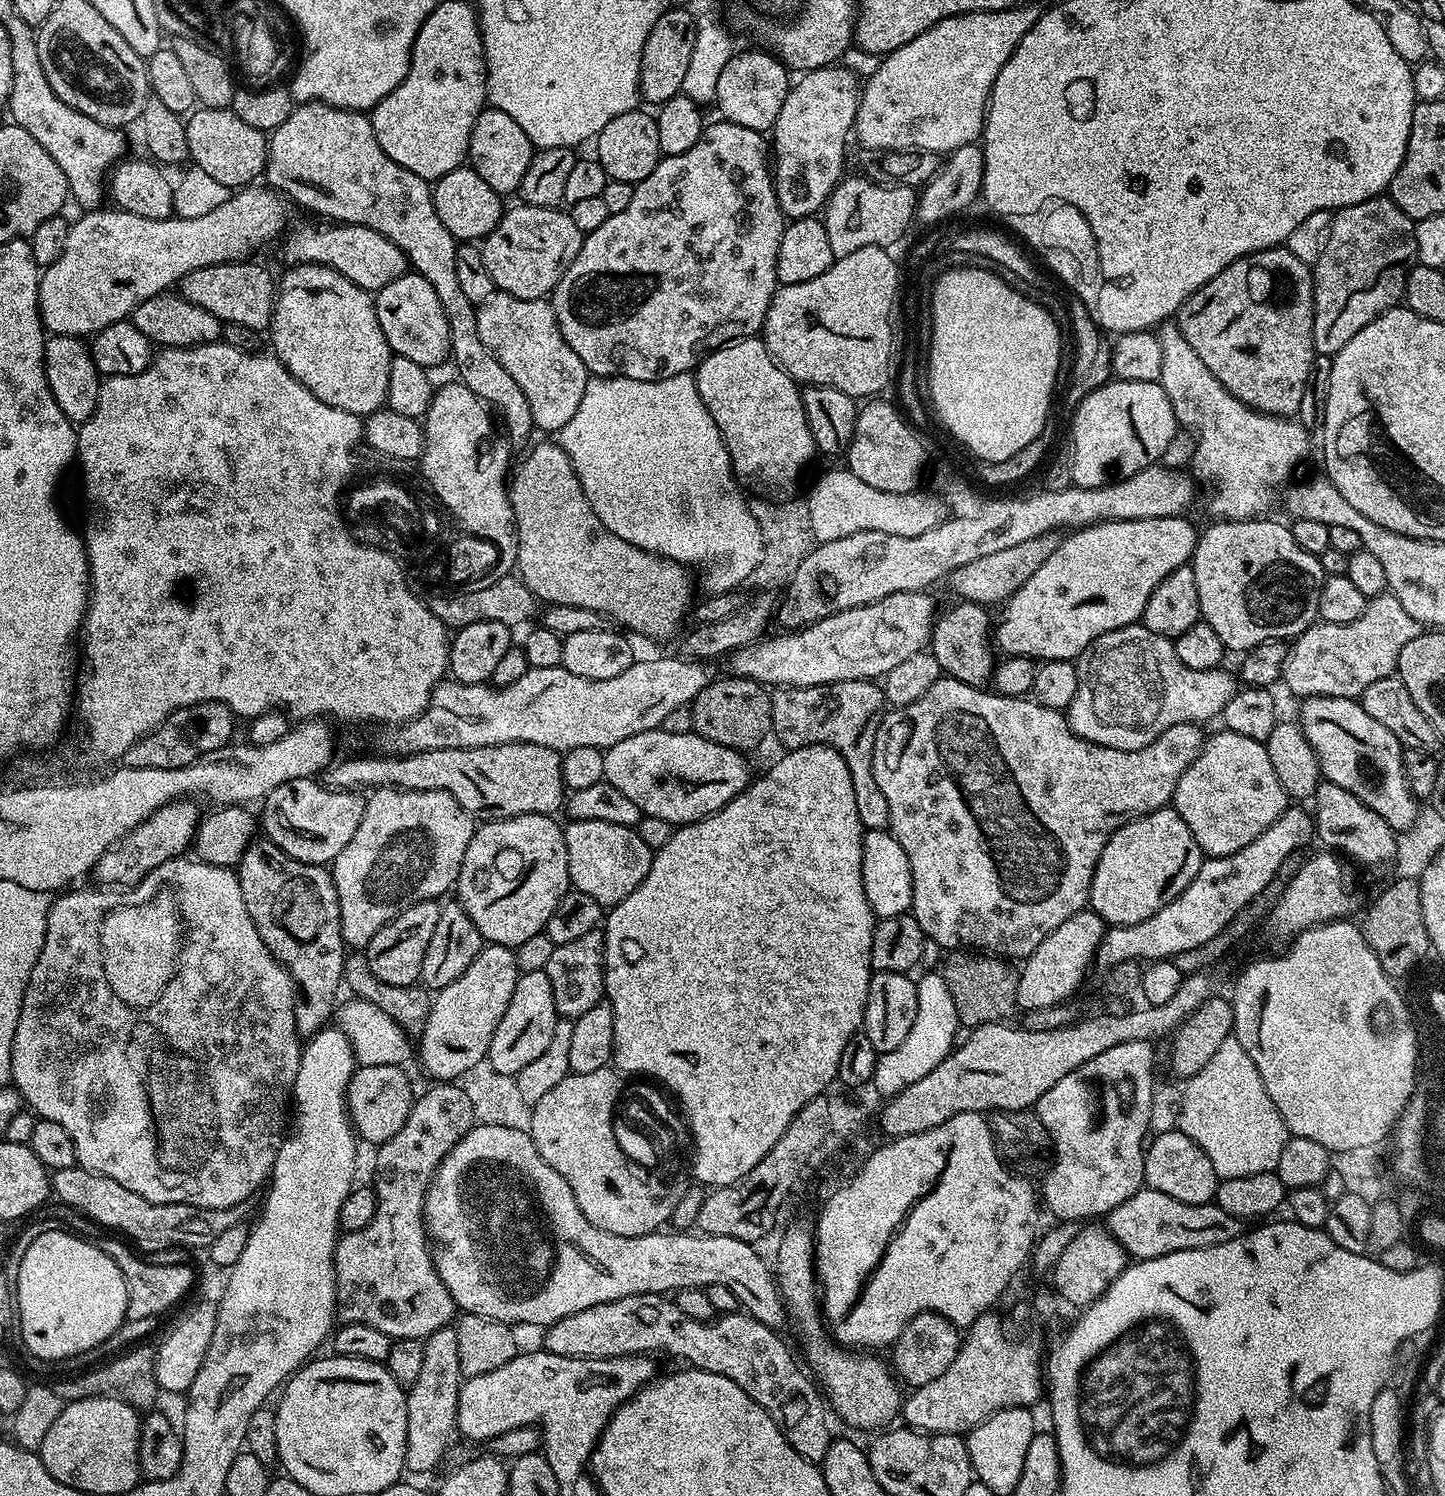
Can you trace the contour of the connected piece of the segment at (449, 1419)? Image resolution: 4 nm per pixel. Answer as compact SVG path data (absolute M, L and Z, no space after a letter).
M449 1326L434 1330L422 1341L422 1371L418 1374L418 1382L407 1389L406 1395L406 1454L404 1467L411 1472L428 1472L436 1467L448 1443L452 1440L452 1432L457 1431L456 1411L460 1397L462 1377L458 1366L458 1334L455 1327Z

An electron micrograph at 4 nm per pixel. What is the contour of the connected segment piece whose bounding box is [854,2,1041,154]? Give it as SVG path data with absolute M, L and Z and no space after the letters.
M1028 2L1019 8L997 12L967 12L946 18L930 30L918 34L906 46L888 53L876 71L867 77L860 94L860 105L854 125L854 136L868 148L885 152L935 152L947 154L981 139L988 110L988 97L1018 42L1034 26L1041 9Z

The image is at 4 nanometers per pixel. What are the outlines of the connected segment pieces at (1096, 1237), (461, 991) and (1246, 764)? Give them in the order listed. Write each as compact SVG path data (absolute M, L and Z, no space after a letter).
M1096 1226L1081 1227L1084 1229L1081 1232L1079 1229L1073 1235L1070 1246L1066 1246L1066 1250L1062 1250L1062 1258L1058 1258L1058 1262L1050 1269L1051 1287L1070 1306L1093 1304L1124 1273L1130 1263L1128 1253L1112 1237L1112 1233L1108 1231L1107 1227L1092 1227Z
M488 944L481 948L478 958L474 958L474 962L466 966L462 978L450 982L450 986L439 989L435 993L432 1008L424 1023L424 1030L418 1037L420 1064L433 1076L433 1081L456 1082L470 1066L485 1060L494 1030L498 1030L498 1022L502 1022L502 1014L506 1014L510 994L514 994L514 986L520 974L520 969L516 967L516 953L513 949L501 944Z
M1219 731L1205 739L1198 758L1182 774L1174 797L1177 814L1190 826L1194 842L1208 858L1234 854L1242 846L1250 846L1290 804L1278 774L1274 774L1267 747L1254 738Z

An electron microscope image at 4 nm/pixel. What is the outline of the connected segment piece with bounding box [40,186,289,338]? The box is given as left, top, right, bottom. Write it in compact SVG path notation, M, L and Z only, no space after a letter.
M245 186L233 191L222 206L210 210L210 214L202 214L202 218L176 216L155 220L119 210L88 210L80 214L84 216L71 221L72 229L58 262L43 269L40 277L40 320L45 329L54 336L91 337L106 326L125 319L137 306L146 302L146 298L169 291L182 277L202 266L231 264L233 260L255 257L252 255L259 248L266 247L289 227L289 205L285 197L267 186L256 187Z

